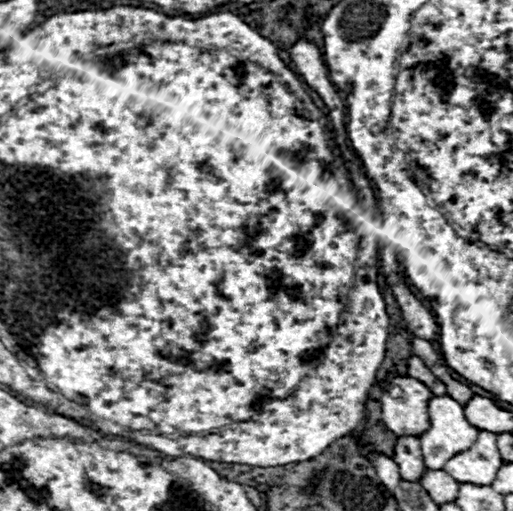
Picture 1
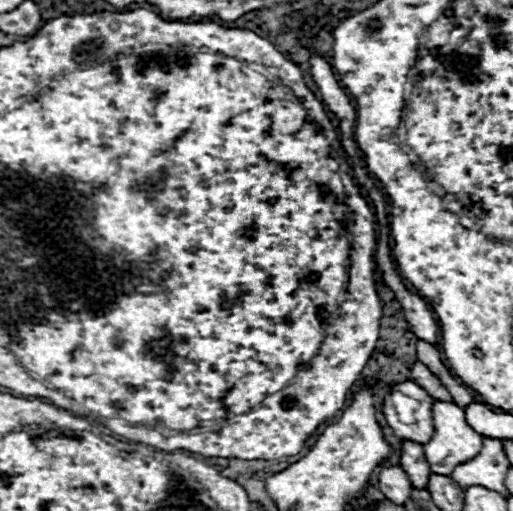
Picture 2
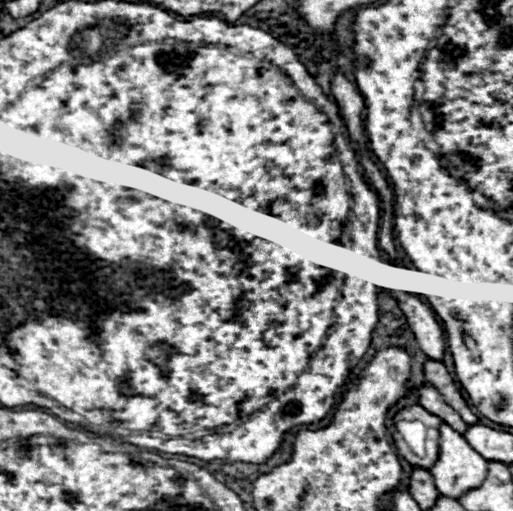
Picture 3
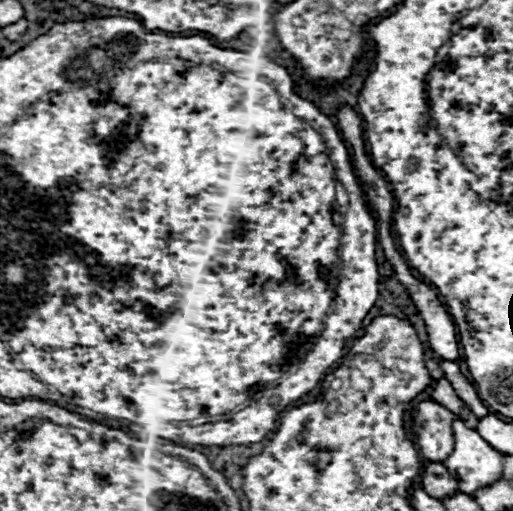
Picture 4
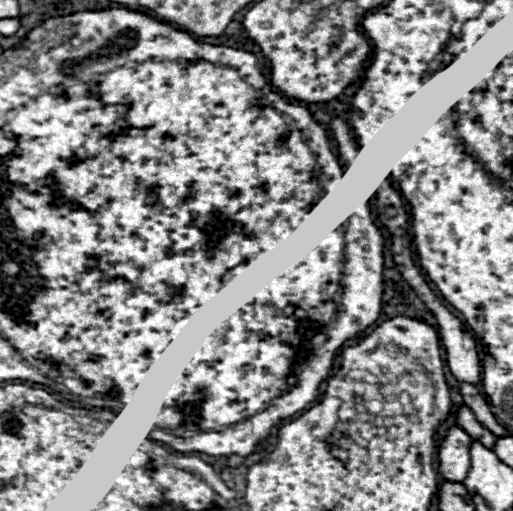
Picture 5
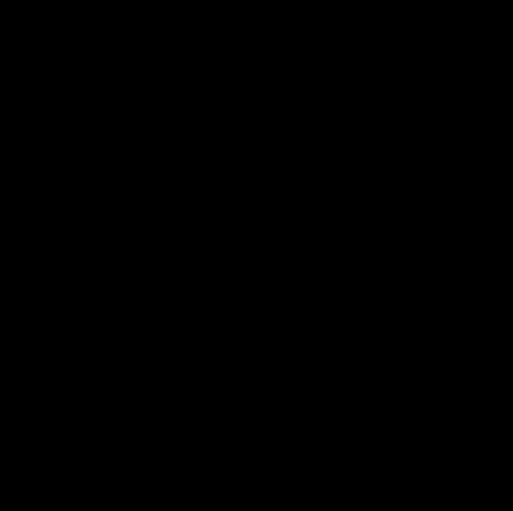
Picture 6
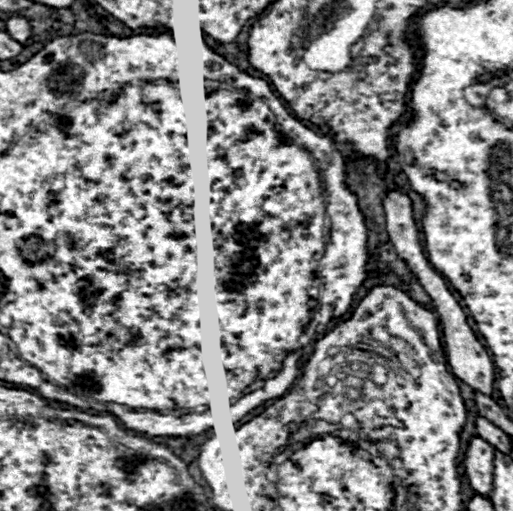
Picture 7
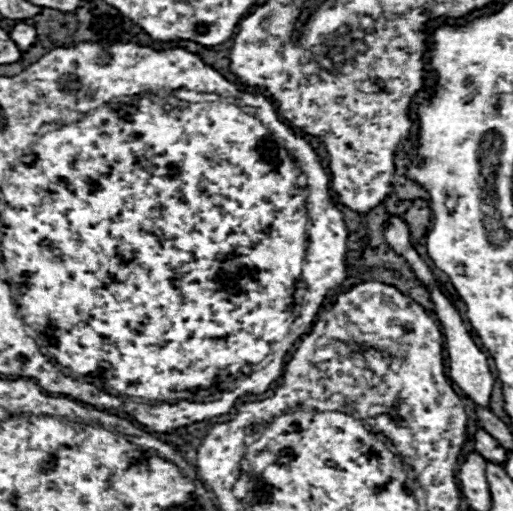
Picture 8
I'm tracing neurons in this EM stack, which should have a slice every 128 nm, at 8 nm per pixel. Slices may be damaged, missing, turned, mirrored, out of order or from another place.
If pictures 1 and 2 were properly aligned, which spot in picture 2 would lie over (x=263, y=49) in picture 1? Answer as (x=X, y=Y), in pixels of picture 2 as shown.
(x=268, y=52)

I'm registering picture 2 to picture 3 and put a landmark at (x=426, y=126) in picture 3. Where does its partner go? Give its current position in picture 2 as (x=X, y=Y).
(x=423, y=138)

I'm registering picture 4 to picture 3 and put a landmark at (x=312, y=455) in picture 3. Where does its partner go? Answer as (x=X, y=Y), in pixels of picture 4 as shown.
(x=316, y=440)

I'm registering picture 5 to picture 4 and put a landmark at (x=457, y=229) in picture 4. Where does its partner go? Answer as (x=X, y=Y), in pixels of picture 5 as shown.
(x=471, y=246)

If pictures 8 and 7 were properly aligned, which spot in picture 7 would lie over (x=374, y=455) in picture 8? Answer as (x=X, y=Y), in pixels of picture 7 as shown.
(x=383, y=454)

